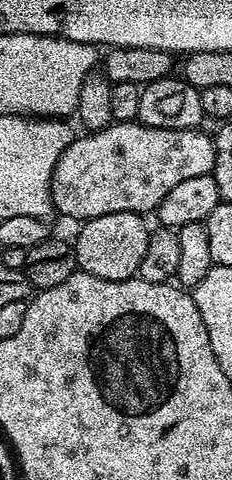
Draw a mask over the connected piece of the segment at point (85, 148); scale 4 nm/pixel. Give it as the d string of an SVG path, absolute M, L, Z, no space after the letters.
M133 121L111 123L107 129L95 129L87 132L87 137L75 136L69 147L60 155L54 168L54 177L50 181L50 200L53 208L66 217L75 217L78 223L91 221L93 217L108 215L116 211L150 215L158 205L184 179L193 179L196 175L213 174L216 151L214 139L209 132L196 129L157 129Z

